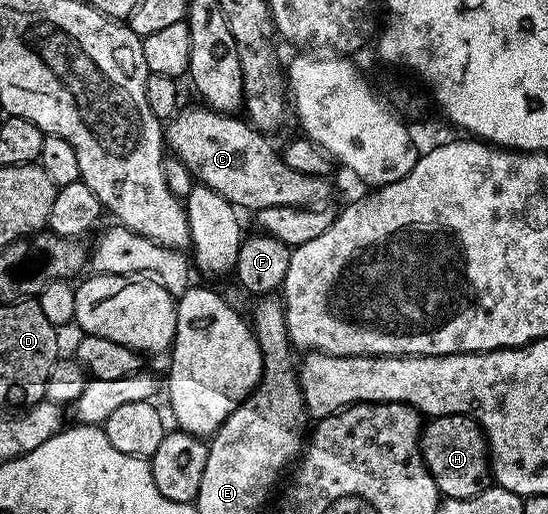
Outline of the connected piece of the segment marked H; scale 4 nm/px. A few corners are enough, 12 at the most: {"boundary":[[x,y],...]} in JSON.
{"boundary":[[465,414],[424,423],[421,459],[445,498],[490,485],[485,433]]}

